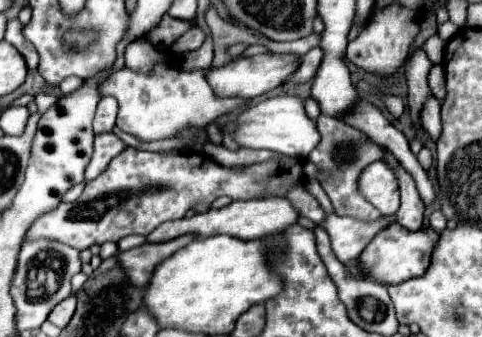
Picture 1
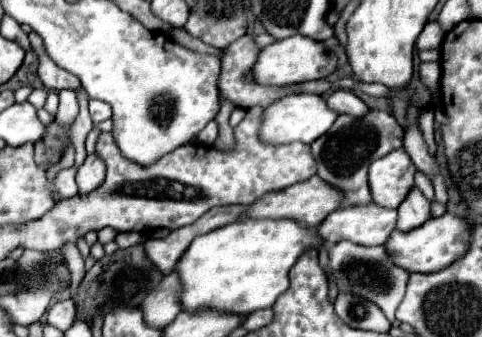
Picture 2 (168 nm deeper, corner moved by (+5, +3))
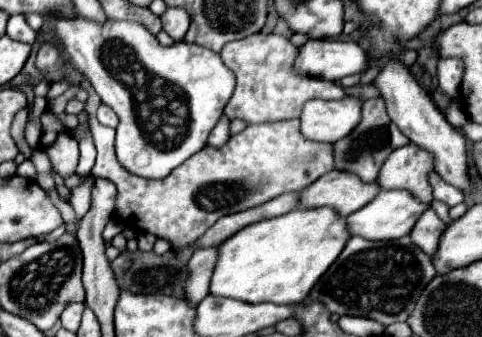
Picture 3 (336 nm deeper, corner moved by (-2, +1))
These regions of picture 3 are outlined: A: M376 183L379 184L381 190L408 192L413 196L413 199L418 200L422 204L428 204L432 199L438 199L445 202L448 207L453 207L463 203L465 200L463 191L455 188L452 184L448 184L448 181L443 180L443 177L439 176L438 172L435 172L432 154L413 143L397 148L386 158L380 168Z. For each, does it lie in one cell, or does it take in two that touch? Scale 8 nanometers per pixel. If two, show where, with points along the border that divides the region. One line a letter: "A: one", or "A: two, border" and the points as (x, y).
A: two, border (433, 170), (427, 175), (433, 198)

